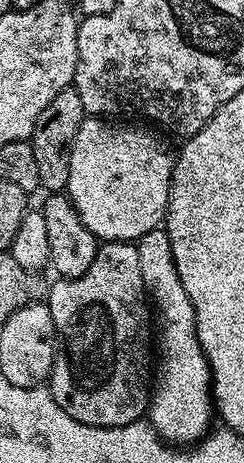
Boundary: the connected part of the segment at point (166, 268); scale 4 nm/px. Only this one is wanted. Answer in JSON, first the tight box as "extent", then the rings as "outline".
{"extent":[137,228,212,447],"outline":[[[166,228],[141,235],[137,242],[137,256],[141,262],[143,286],[157,318],[157,364],[149,394],[149,420],[164,441],[176,447],[187,447],[202,441],[212,428],[211,368],[197,339],[193,303],[189,303],[189,295],[185,295],[185,287],[181,287],[181,275],[177,275],[173,263]]]}

